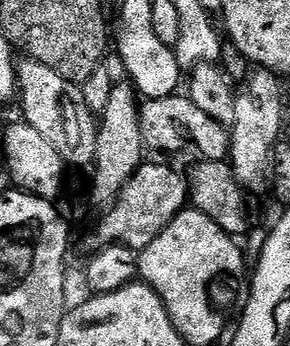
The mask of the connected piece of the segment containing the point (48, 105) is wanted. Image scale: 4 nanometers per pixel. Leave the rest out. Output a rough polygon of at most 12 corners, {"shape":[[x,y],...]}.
{"shape":[[42,62],[16,69],[23,123],[65,165],[96,159],[97,117],[79,83]]}

